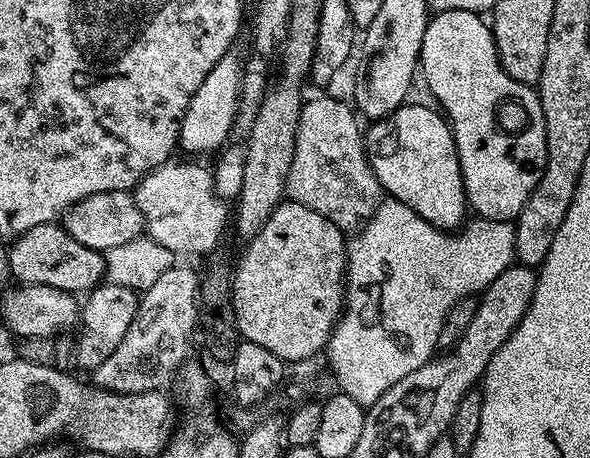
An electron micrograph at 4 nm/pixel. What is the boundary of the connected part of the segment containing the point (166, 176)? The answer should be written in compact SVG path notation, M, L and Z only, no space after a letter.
M168 160L155 170L149 171L140 180L133 193L137 208L141 208L141 216L145 223L146 237L161 244L175 256L181 254L207 254L210 255L216 249L215 245L223 238L223 229L229 226L228 203L218 198L215 194L215 176L210 169L198 166L198 161L175 162Z

